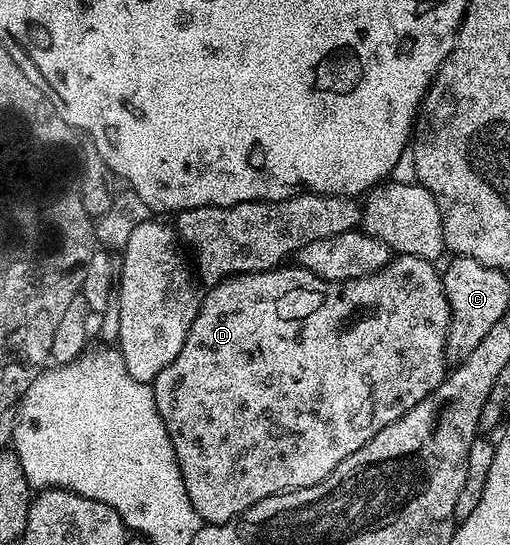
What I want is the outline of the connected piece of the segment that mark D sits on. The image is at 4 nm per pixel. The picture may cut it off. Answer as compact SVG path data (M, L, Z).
M402 253L393 256L388 265L377 273L349 281L323 281L305 269L288 268L268 269L265 273L239 273L237 277L228 277L211 286L208 294L199 298L199 309L177 357L150 382L154 403L174 447L190 503L194 503L194 511L201 522L210 525L226 523L270 495L298 491L302 487L314 487L322 483L322 479L326 479L330 471L342 463L342 459L354 455L358 447L366 447L366 443L370 443L370 439L374 439L382 427L394 423L406 415L406 411L422 403L422 399L437 389L446 376L444 348L452 310L444 294L441 270L433 262Z

